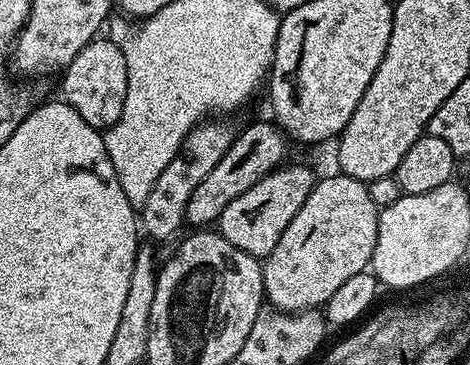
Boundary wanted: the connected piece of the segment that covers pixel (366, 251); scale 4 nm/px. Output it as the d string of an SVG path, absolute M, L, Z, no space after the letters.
M343 173L335 174L336 175L328 175L325 179L323 179L323 177L317 178L314 189L310 193L310 197L306 197L302 209L298 209L298 213L294 213L294 221L290 221L290 225L286 225L282 237L278 237L278 245L274 245L274 249L263 260L264 297L275 310L310 311L323 308L324 304L330 301L330 297L334 297L334 292L343 285L344 282L350 281L350 277L354 277L358 273L369 270L372 262L372 254L374 253L374 245L378 241L378 217L380 216L380 208L376 206L376 202L370 197L367 183Z

